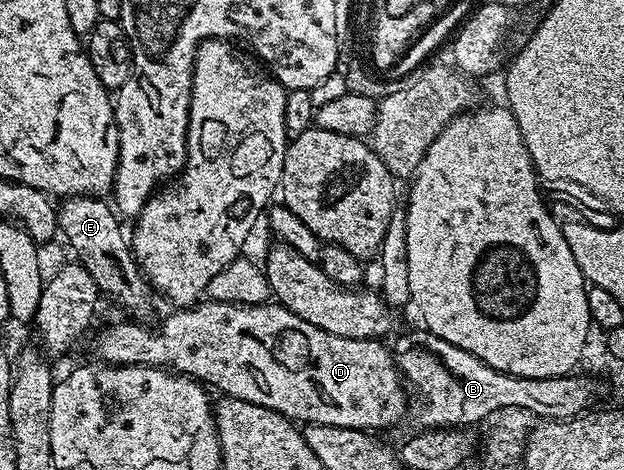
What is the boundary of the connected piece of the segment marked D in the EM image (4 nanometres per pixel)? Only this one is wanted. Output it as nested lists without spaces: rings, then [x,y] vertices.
[[[201,301],[171,313],[165,317],[160,331],[140,327],[144,325],[136,321],[123,321],[106,328],[100,335],[99,362],[114,367],[144,365],[171,369],[209,388],[217,387],[221,396],[262,405],[300,425],[334,425],[376,433],[379,427],[392,427],[403,415],[405,418],[406,384],[387,342],[326,333],[275,301],[258,305]]]

